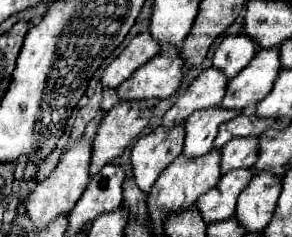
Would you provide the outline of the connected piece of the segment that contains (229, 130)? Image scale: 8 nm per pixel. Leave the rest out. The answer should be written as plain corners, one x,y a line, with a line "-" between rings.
240,113
232,121
226,121
226,123
220,125
220,131
218,131
218,137
214,139
214,145
220,149
222,145
226,145
234,137
248,137
248,135
258,137
268,127
270,127
270,121
260,119
256,115
244,115
244,113

